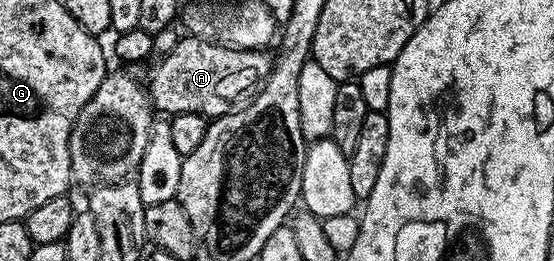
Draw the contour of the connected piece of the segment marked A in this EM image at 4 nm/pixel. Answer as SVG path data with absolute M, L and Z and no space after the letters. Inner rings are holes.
M184 35L174 51L159 58L156 64L146 81L146 92L159 112L161 109L168 113L164 115L201 113L203 117L215 119L250 104L262 83L271 77L274 57L263 49L227 49L215 41Z

